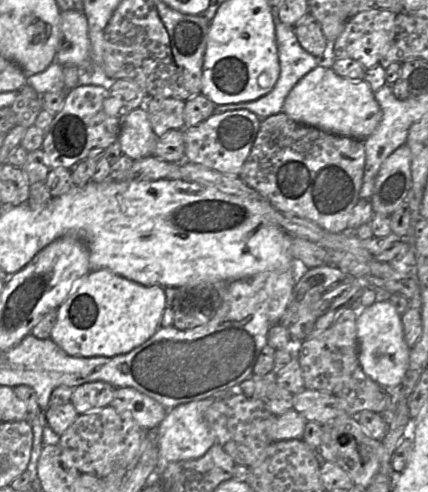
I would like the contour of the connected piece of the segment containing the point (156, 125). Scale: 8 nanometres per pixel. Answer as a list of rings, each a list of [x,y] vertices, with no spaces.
[[[151,97],[145,104],[152,129],[157,137],[169,130],[185,129],[185,101],[178,98]]]

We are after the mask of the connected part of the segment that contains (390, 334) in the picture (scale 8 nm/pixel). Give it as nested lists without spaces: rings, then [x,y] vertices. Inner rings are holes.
[[[389,301],[375,302],[357,316],[358,362],[364,373],[385,388],[399,388],[407,373],[411,349],[404,340],[401,316]]]

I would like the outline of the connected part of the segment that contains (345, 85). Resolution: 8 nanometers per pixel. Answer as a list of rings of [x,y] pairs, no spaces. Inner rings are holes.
[[[326,66],[316,67],[294,86],[285,99],[283,112],[297,123],[361,141],[375,131],[382,118],[381,108],[366,81],[349,81]]]

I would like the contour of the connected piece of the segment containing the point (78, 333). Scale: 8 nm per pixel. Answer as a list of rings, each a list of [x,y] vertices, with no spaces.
[[[108,269],[91,271],[76,292],[58,308],[50,339],[70,356],[126,354],[155,334],[166,307],[164,288],[158,285],[145,286]]]

